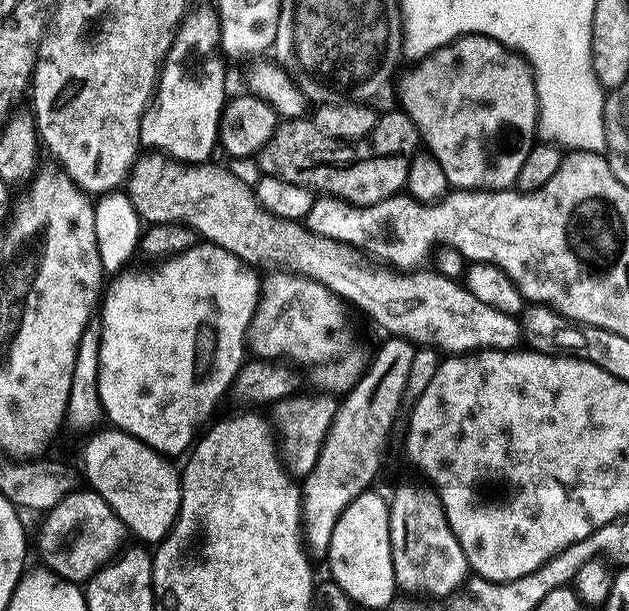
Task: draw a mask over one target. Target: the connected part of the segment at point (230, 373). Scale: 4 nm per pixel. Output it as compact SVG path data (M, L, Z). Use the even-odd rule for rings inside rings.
M205 240L199 241L197 245L188 248L186 251L180 251L170 257L163 257L157 264L159 266L154 266L151 270L123 269L113 279L115 282L111 286L109 283L105 287L104 301L100 306L102 342L99 344L98 362L100 367L102 407L105 411L108 411L108 418L115 422L113 425L119 431L129 434L132 438L139 438L144 445L151 446L159 454L175 456L174 454L184 453L183 455L185 455L191 449L196 435L203 429L202 421L213 412L214 405L221 398L224 398L238 371L244 365L242 349L244 351L247 349L250 321L254 319L254 309L258 307L260 278L259 275L256 276L250 271L253 269L247 263L236 257L232 252L220 248L215 242L207 242Z

